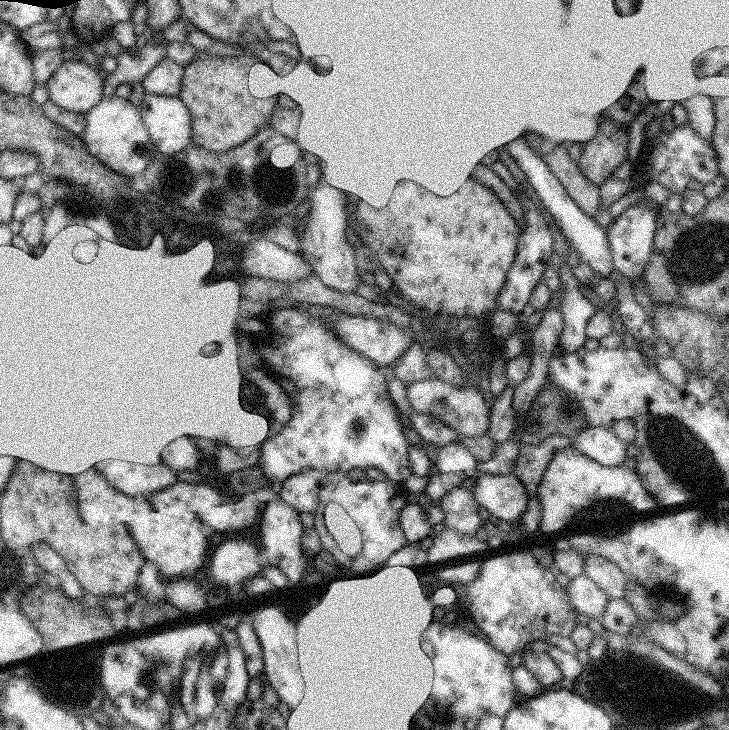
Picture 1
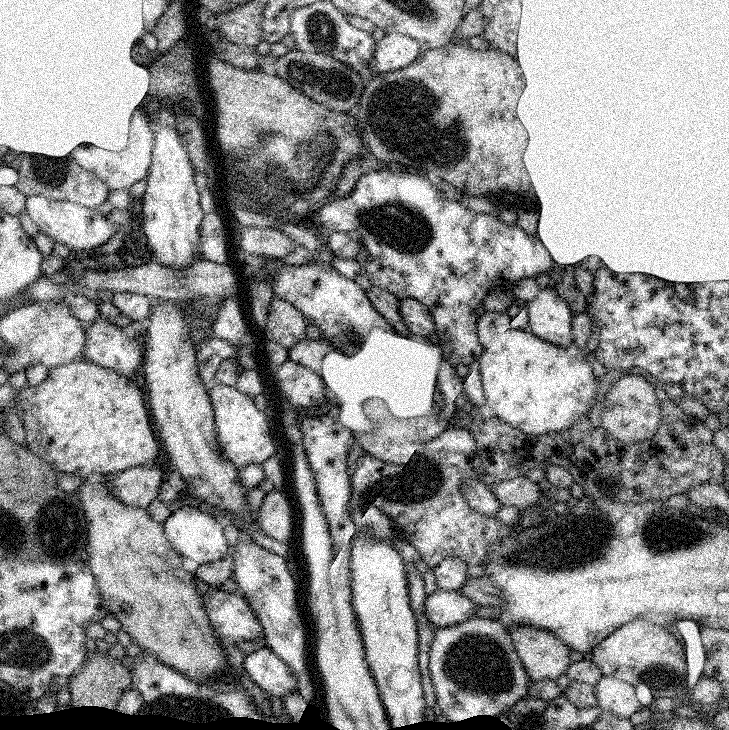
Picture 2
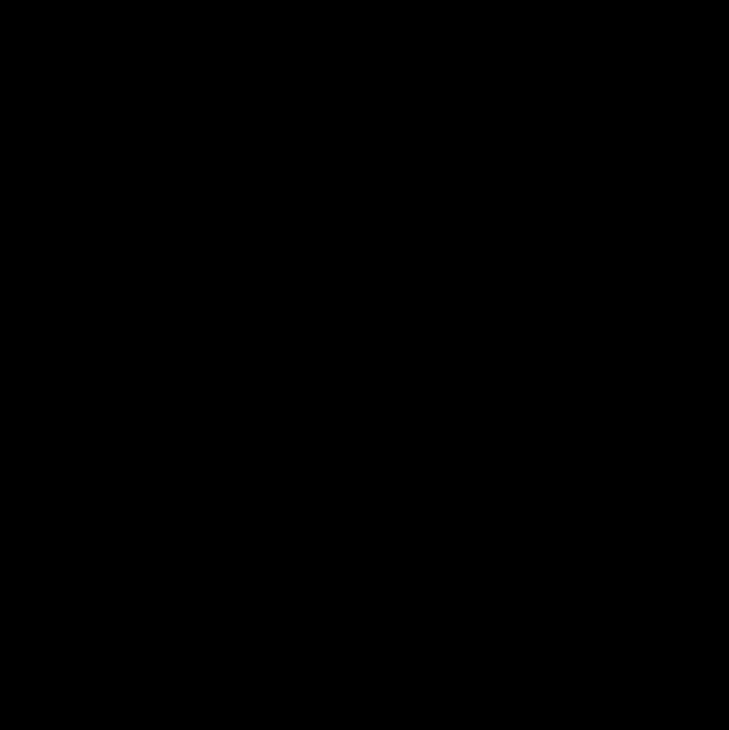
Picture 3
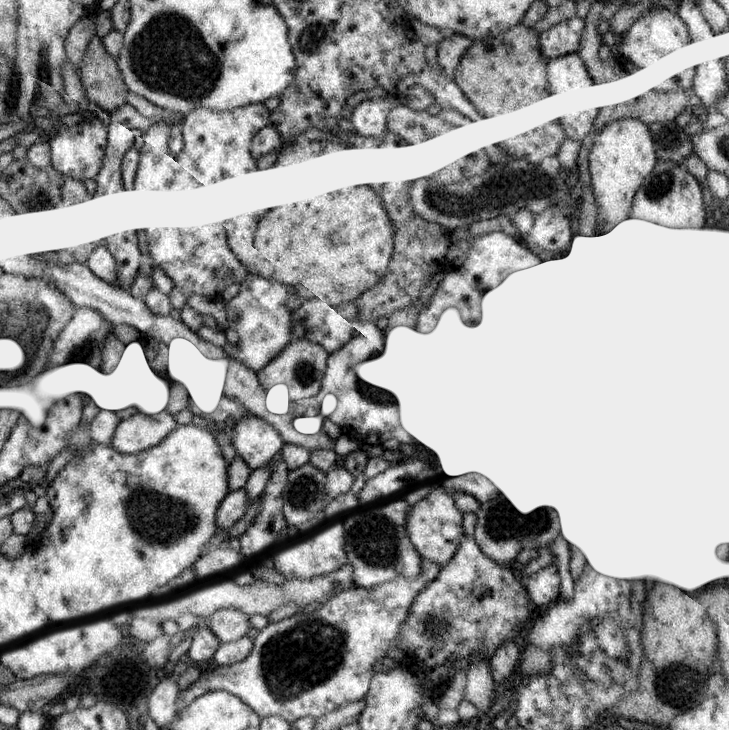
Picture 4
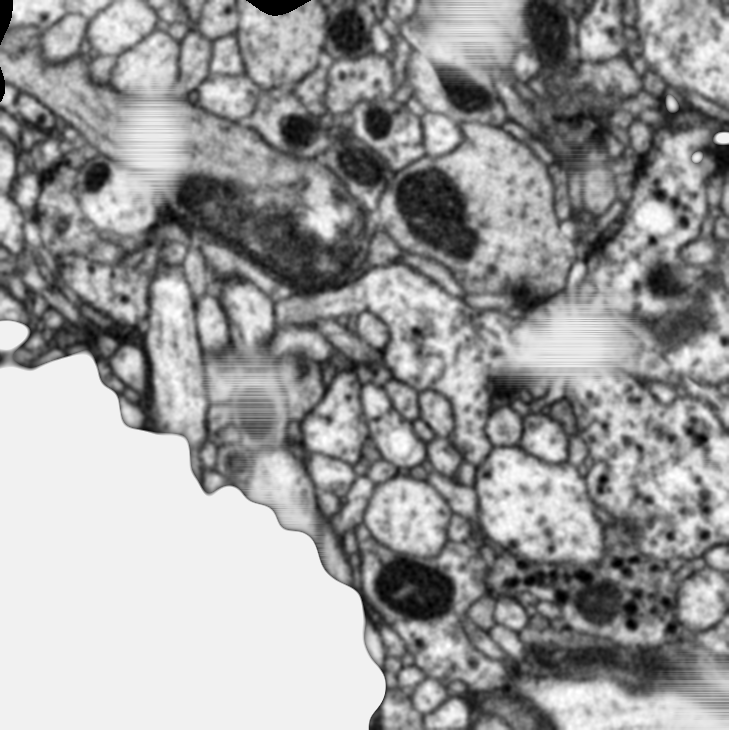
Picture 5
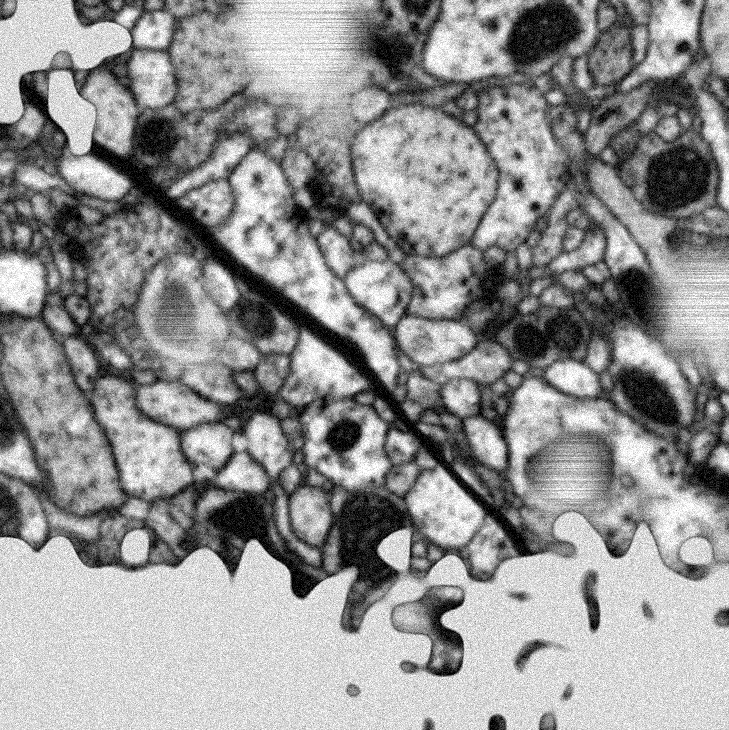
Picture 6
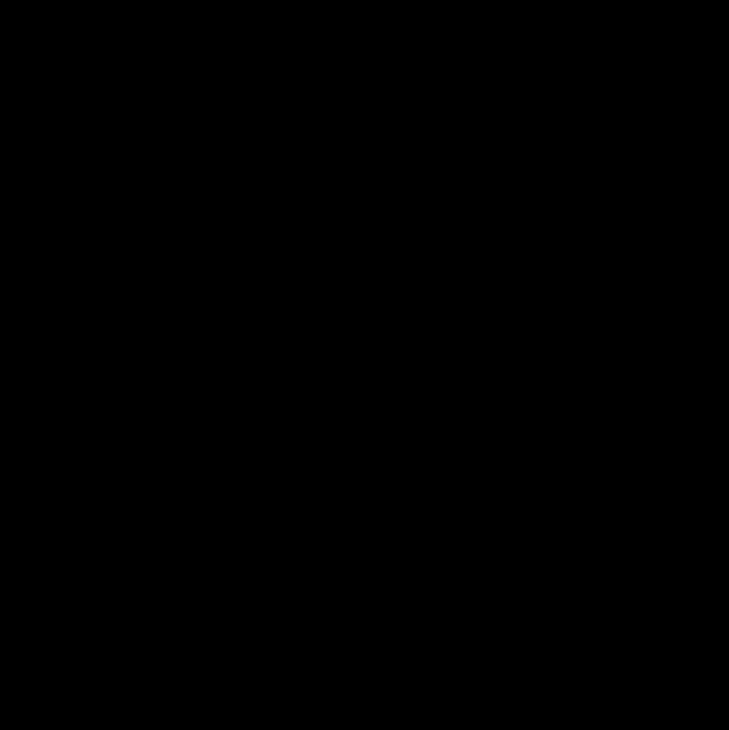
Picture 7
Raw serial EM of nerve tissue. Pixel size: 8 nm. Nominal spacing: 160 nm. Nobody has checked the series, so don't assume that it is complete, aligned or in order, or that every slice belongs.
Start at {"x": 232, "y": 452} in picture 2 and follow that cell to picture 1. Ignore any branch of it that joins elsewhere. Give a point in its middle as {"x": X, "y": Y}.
{"x": 282, "y": 530}

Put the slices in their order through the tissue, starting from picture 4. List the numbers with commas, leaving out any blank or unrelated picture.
4, 6, 1, 5, 2

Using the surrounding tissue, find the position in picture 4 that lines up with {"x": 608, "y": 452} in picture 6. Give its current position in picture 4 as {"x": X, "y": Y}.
{"x": 128, "y": 508}

